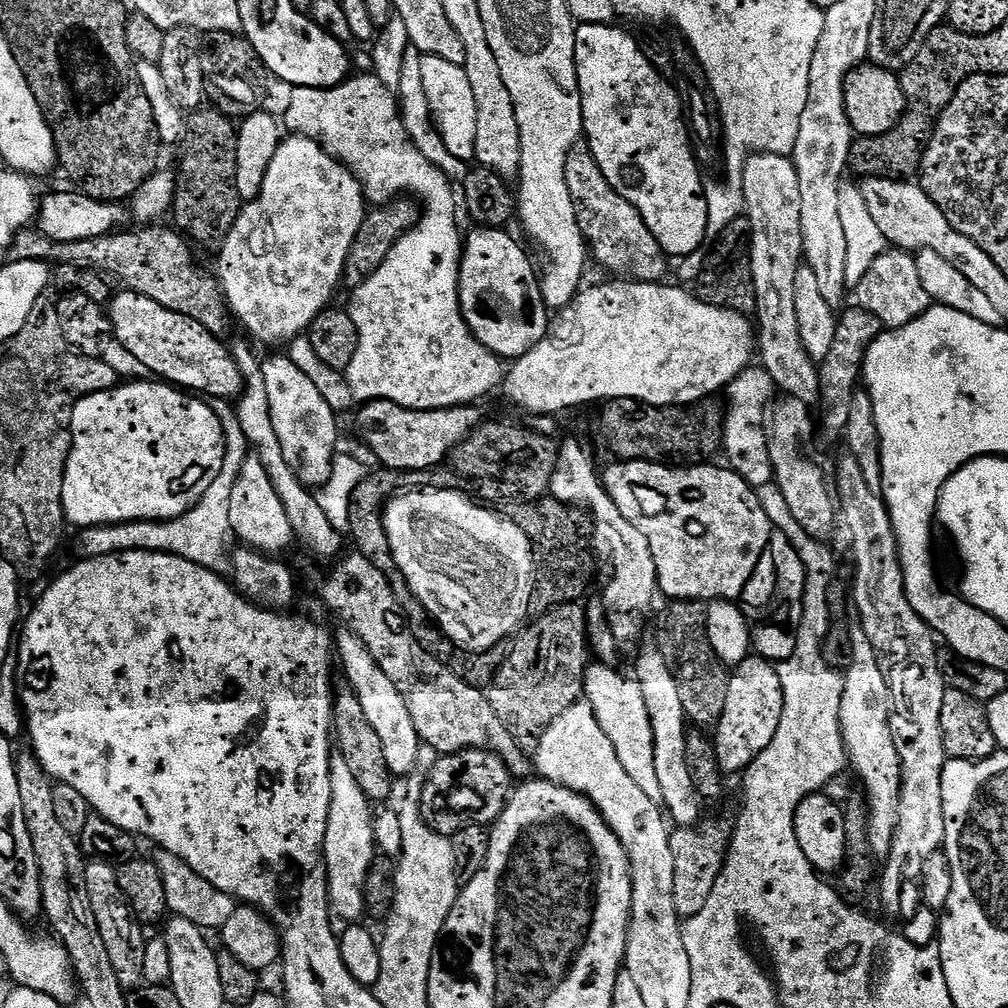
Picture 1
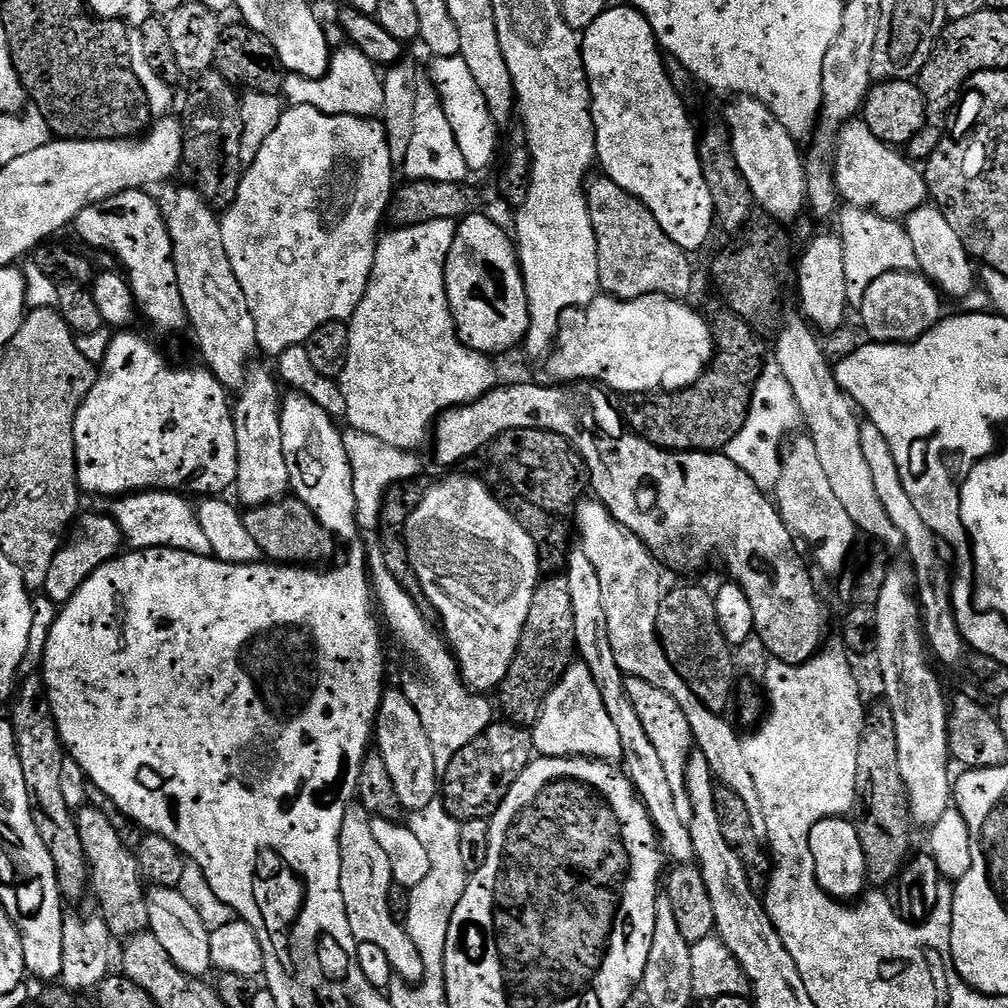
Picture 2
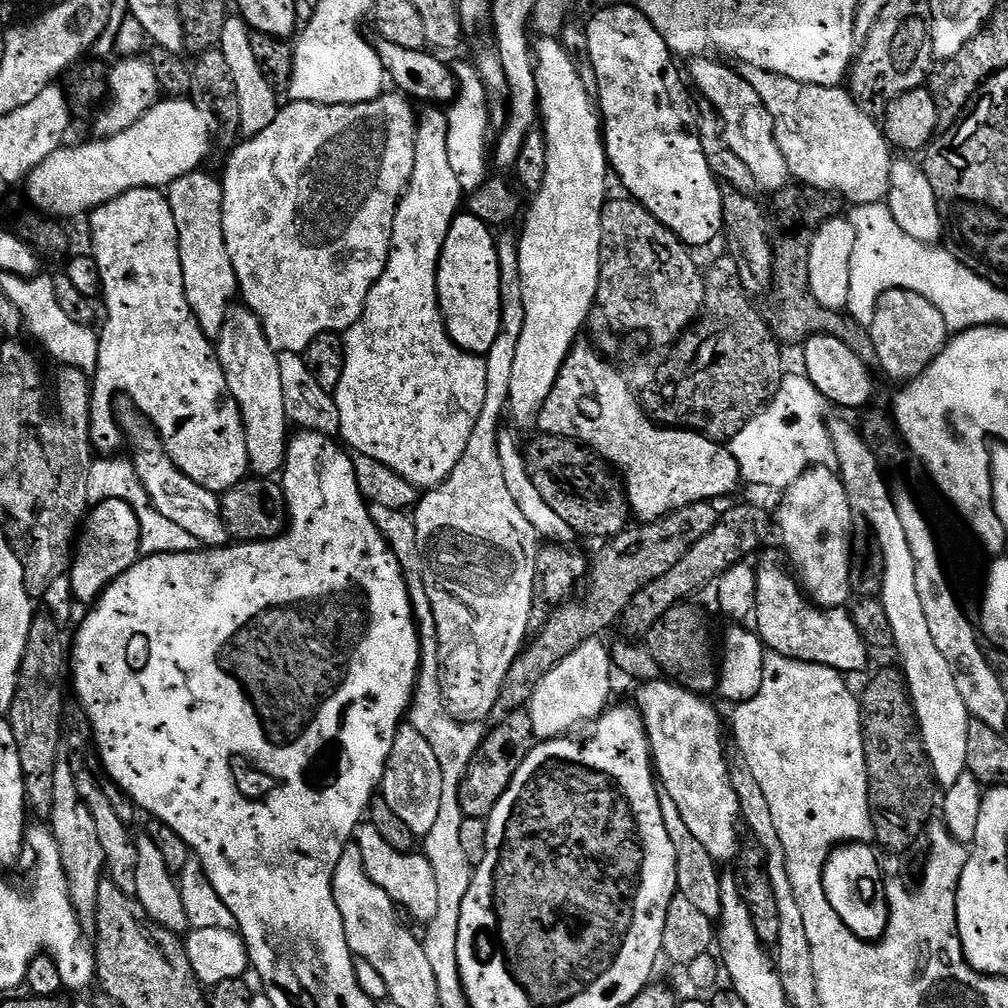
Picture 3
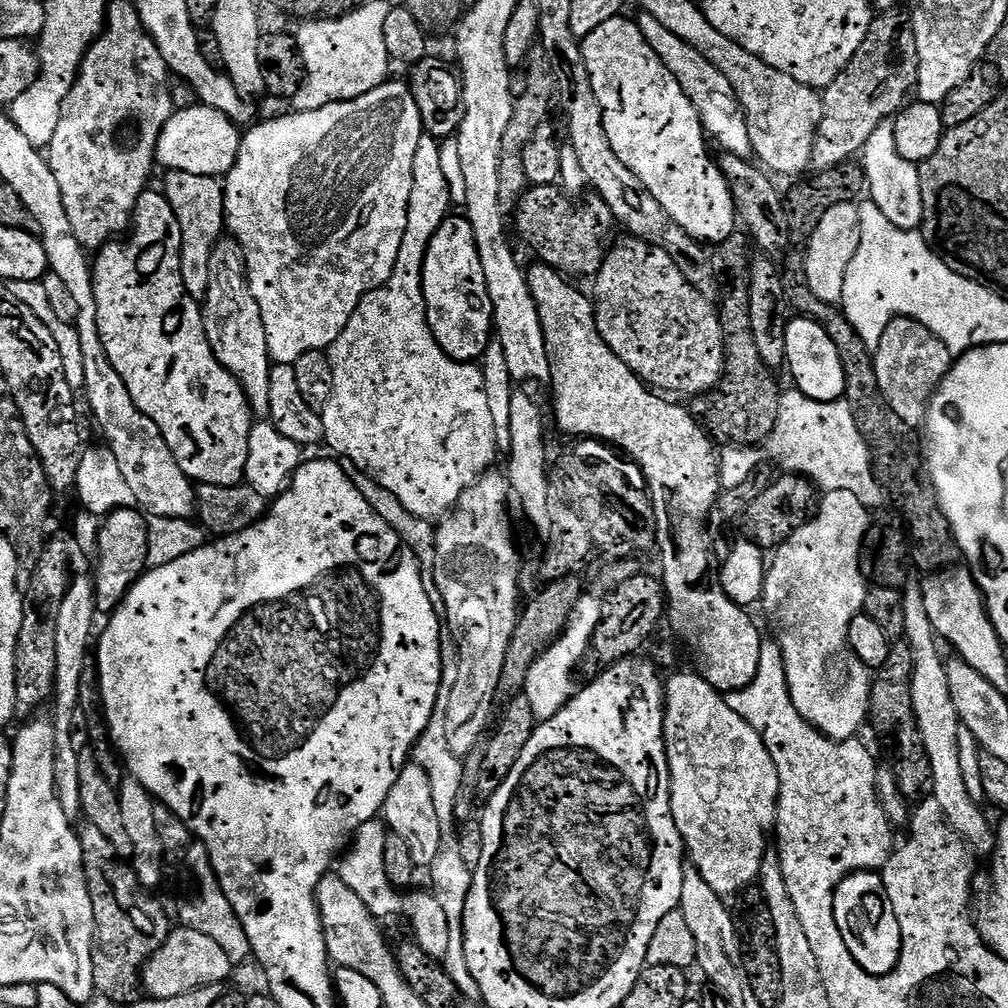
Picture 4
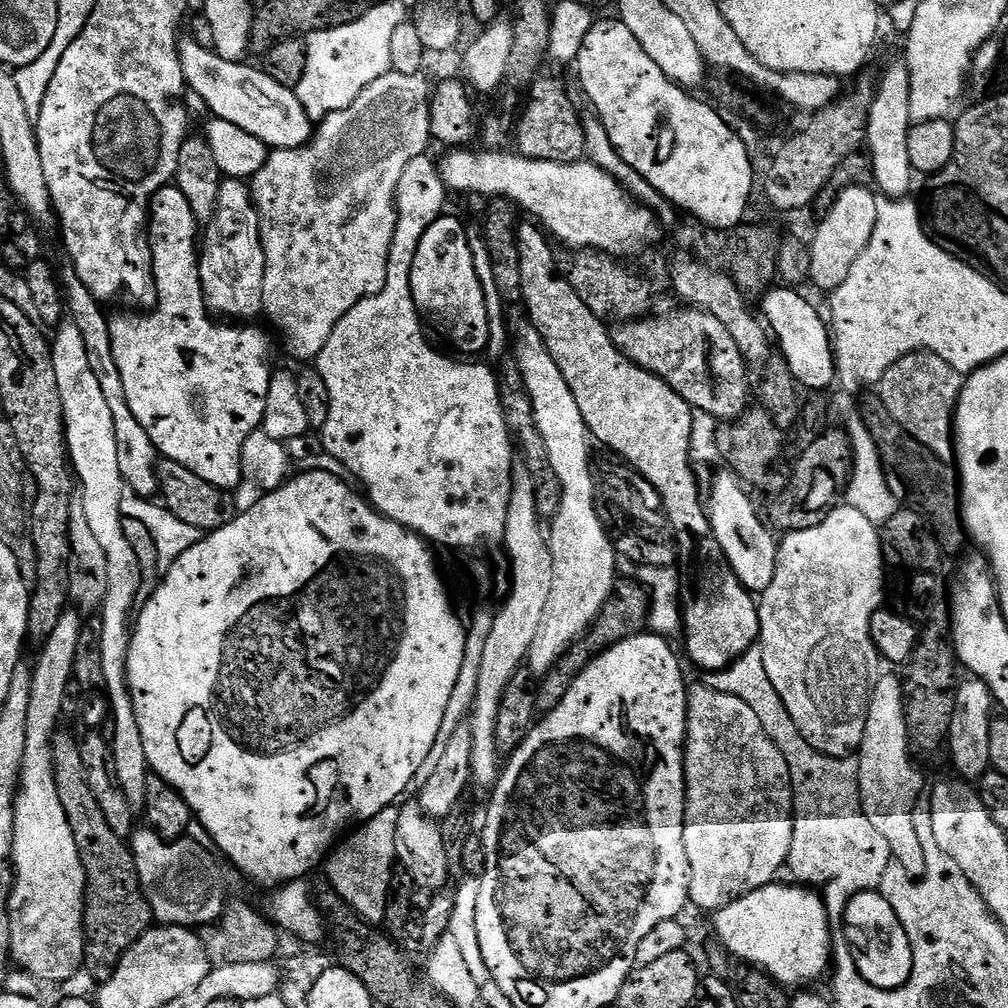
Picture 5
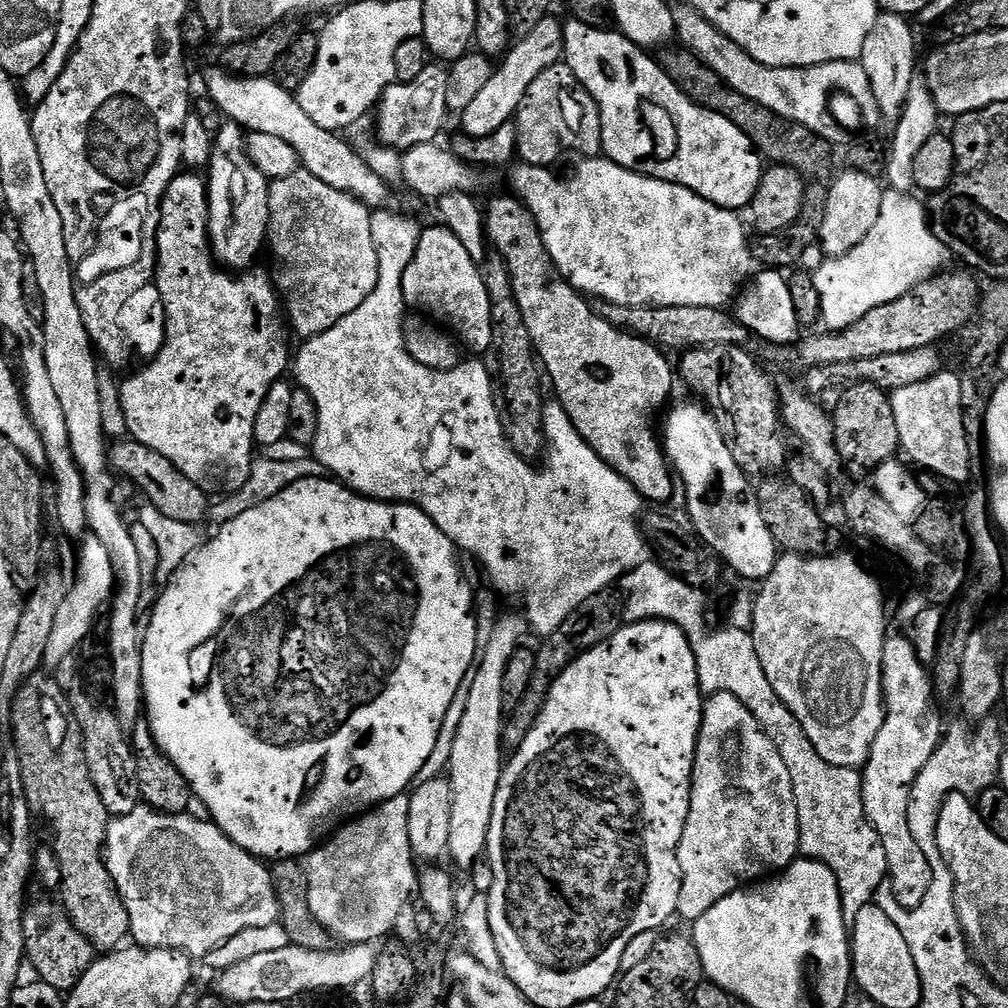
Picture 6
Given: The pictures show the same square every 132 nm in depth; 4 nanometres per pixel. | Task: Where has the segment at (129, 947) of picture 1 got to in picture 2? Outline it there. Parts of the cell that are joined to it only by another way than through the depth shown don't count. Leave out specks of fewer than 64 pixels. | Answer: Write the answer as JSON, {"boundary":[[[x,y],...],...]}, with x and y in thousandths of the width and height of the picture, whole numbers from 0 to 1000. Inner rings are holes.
{"boundary":[[[84,800],[74,807],[77,827],[81,831],[81,843],[87,852],[89,866],[89,883],[95,887],[99,896],[98,908],[102,909],[105,919],[112,930],[130,931],[147,924],[147,890],[145,874],[139,867],[135,854],[135,846],[126,841],[117,831],[109,813],[101,808],[101,804]]]}

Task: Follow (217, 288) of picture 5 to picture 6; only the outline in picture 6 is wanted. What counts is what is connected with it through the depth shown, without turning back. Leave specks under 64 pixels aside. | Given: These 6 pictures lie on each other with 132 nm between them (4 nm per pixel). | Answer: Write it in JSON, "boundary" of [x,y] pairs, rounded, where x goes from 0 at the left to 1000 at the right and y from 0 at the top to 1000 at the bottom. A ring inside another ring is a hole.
{"boundary":[[[224,121],[213,132],[210,157],[204,168],[206,184],[206,236],[211,255],[223,267],[246,268],[251,265],[258,245],[266,236],[266,176],[246,158],[243,128]]]}

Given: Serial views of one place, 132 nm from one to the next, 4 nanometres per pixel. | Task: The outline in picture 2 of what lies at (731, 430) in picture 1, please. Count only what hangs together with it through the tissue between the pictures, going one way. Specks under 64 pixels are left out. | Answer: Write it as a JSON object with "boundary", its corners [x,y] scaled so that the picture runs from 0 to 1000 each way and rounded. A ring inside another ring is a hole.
{"boundary":[[[768,359],[759,360],[748,383],[740,419],[720,445],[724,458],[739,468],[748,482],[752,482],[759,490],[769,489],[772,474],[776,474],[776,445],[783,436],[782,429],[789,430],[790,421],[792,425],[795,417],[792,399],[788,395],[788,387],[784,387],[784,379],[780,379],[780,371],[776,371]]]}

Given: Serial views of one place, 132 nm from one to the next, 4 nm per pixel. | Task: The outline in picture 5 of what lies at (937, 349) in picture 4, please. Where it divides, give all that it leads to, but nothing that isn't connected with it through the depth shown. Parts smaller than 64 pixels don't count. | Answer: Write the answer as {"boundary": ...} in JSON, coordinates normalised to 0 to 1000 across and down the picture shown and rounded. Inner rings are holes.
{"boundary":[[[905,349],[896,353],[879,371],[875,371],[871,382],[873,398],[883,411],[915,442],[919,442],[933,456],[943,457],[946,452],[946,418],[948,401],[952,398],[954,370],[946,367],[926,349]]]}

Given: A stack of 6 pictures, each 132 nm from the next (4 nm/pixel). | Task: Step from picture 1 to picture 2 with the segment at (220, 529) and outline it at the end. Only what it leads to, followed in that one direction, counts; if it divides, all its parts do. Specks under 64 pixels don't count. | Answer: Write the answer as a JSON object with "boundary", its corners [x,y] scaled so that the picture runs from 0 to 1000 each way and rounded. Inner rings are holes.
{"boundary":[[[148,486],[112,495],[109,511],[115,515],[124,537],[132,545],[175,544],[197,552],[210,552],[210,543],[194,513],[194,504],[171,486]]]}

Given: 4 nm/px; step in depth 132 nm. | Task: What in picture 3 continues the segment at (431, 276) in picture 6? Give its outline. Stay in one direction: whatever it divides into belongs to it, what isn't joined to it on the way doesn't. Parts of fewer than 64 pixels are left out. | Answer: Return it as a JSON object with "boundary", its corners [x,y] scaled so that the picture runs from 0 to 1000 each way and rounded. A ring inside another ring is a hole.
{"boundary":[[[453,212],[448,217],[448,223],[442,232],[442,240],[438,244],[437,263],[433,273],[437,311],[440,313],[444,333],[458,347],[478,354],[484,352],[486,343],[490,343],[490,335],[494,335],[494,323],[496,322],[496,265],[492,251],[493,235],[490,230],[488,234],[488,230],[489,227],[472,214]]]}

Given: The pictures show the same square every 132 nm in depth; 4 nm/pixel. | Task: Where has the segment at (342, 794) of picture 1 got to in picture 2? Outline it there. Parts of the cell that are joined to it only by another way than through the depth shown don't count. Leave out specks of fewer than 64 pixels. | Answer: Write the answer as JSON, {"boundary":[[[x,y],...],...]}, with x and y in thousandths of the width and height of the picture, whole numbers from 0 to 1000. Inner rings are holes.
{"boundary":[[[356,796],[346,798],[343,812],[339,812],[337,882],[339,895],[343,895],[343,911],[347,911],[347,923],[354,935],[375,938],[383,946],[390,965],[400,975],[412,978],[421,971],[419,950],[407,931],[404,920],[389,910],[385,894],[391,876],[387,851],[383,851],[379,839],[375,839],[375,831],[371,831],[370,813]]]}

